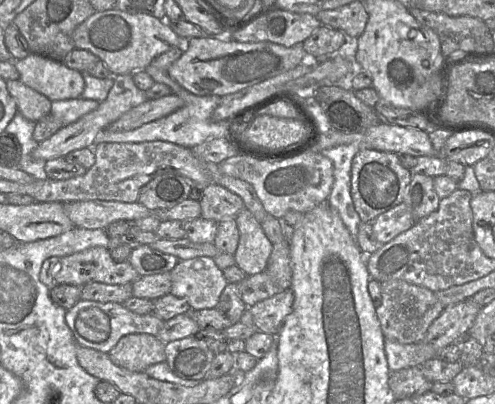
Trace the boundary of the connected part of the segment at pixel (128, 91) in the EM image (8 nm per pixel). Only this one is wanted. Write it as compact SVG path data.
M132 74L117 75L107 98L100 102L95 110L85 114L69 125L62 126L51 137L38 143L31 156L34 160L47 161L65 157L74 150L93 147L95 137L100 131L106 129L109 124L121 117L125 112L146 100L148 98L145 91L142 91L135 85Z

